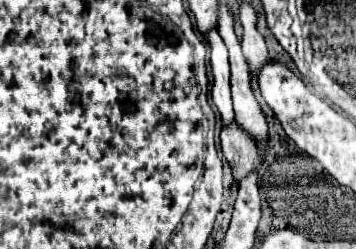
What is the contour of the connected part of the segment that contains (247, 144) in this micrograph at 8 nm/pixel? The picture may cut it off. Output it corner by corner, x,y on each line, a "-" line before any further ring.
237,122
221,128
221,148
223,156
233,168
235,180
241,180
245,174
249,174
261,164
255,142
249,140
249,134

